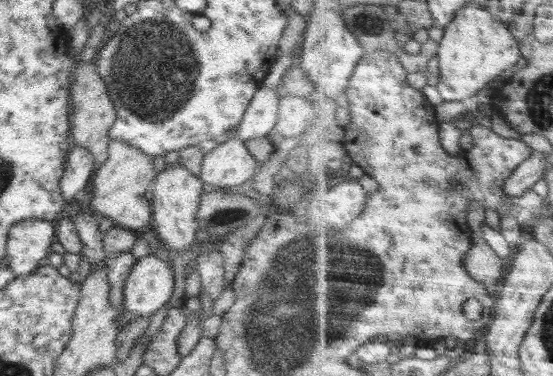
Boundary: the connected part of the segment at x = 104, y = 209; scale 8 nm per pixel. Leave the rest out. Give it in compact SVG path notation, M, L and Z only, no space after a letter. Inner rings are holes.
M110 139L108 147L107 160L101 163L93 180L93 199L89 201L89 209L99 219L105 216L113 220L117 227L142 231L153 221L151 203L145 197L156 176L153 161L138 148L117 139Z

